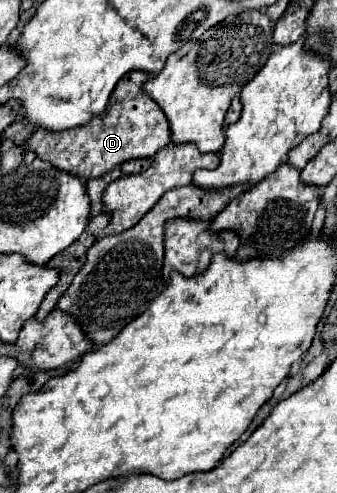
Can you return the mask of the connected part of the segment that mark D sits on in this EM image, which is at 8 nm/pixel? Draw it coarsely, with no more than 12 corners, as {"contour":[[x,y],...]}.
{"contour":[[125,74],[104,116],[34,132],[26,150],[84,180],[168,146],[168,120]]}

